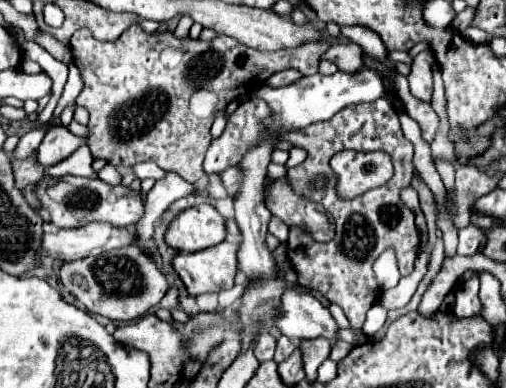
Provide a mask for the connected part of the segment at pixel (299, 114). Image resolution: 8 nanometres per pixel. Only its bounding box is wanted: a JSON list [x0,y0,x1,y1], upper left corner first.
[260,67,386,129]

